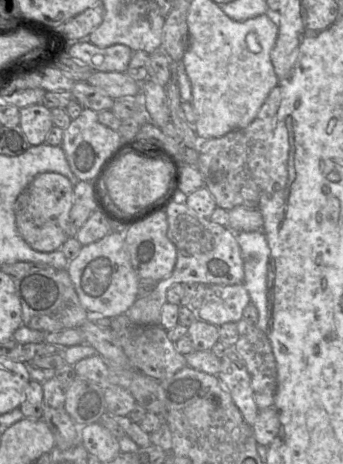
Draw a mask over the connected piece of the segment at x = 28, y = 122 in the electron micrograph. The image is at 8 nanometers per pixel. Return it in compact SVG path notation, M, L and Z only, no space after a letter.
M43 104L21 108L19 125L30 146L45 143L46 136L53 126L51 110Z

